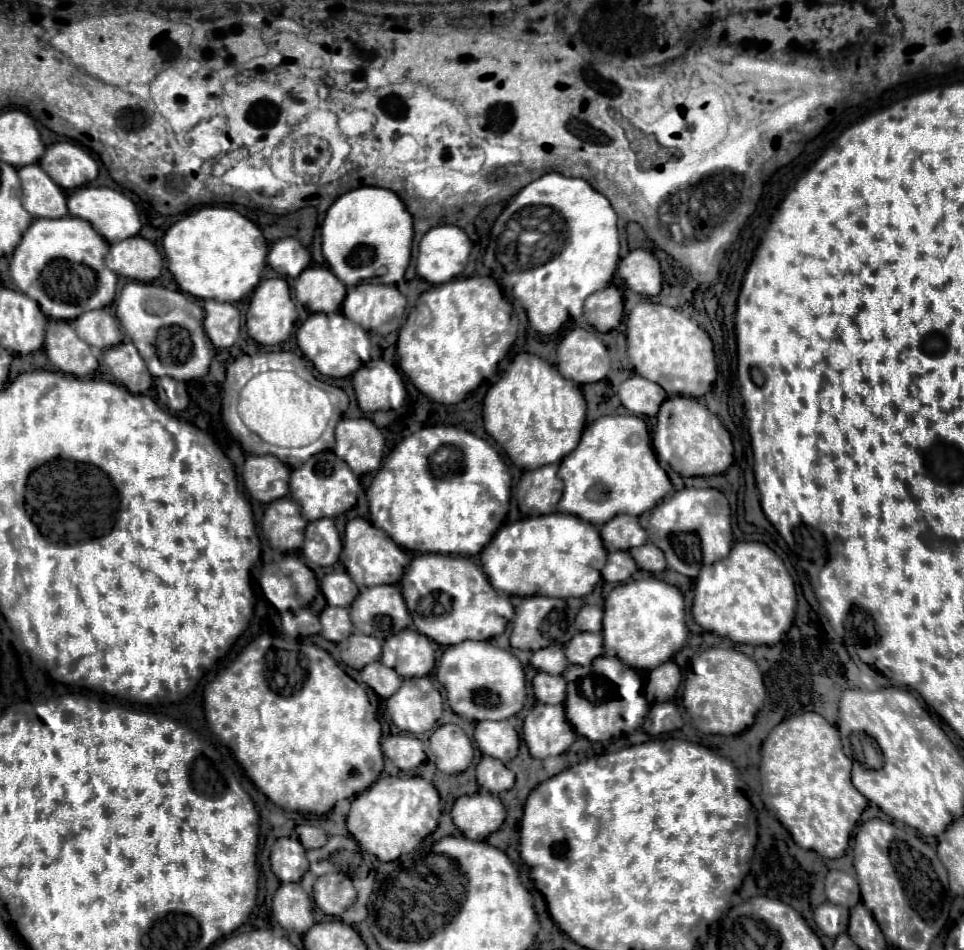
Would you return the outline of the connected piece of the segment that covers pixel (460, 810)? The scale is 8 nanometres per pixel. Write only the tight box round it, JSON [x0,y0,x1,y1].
[450,788,506,841]

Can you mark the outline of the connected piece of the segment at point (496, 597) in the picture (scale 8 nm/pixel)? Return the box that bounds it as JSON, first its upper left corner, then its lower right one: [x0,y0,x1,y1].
[402,555,510,645]

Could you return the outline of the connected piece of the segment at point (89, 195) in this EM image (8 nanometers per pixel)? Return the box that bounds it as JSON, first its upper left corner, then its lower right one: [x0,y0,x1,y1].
[68,187,140,243]

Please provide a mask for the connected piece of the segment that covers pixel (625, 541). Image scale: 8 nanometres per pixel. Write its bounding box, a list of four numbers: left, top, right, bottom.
[600,515,648,551]

